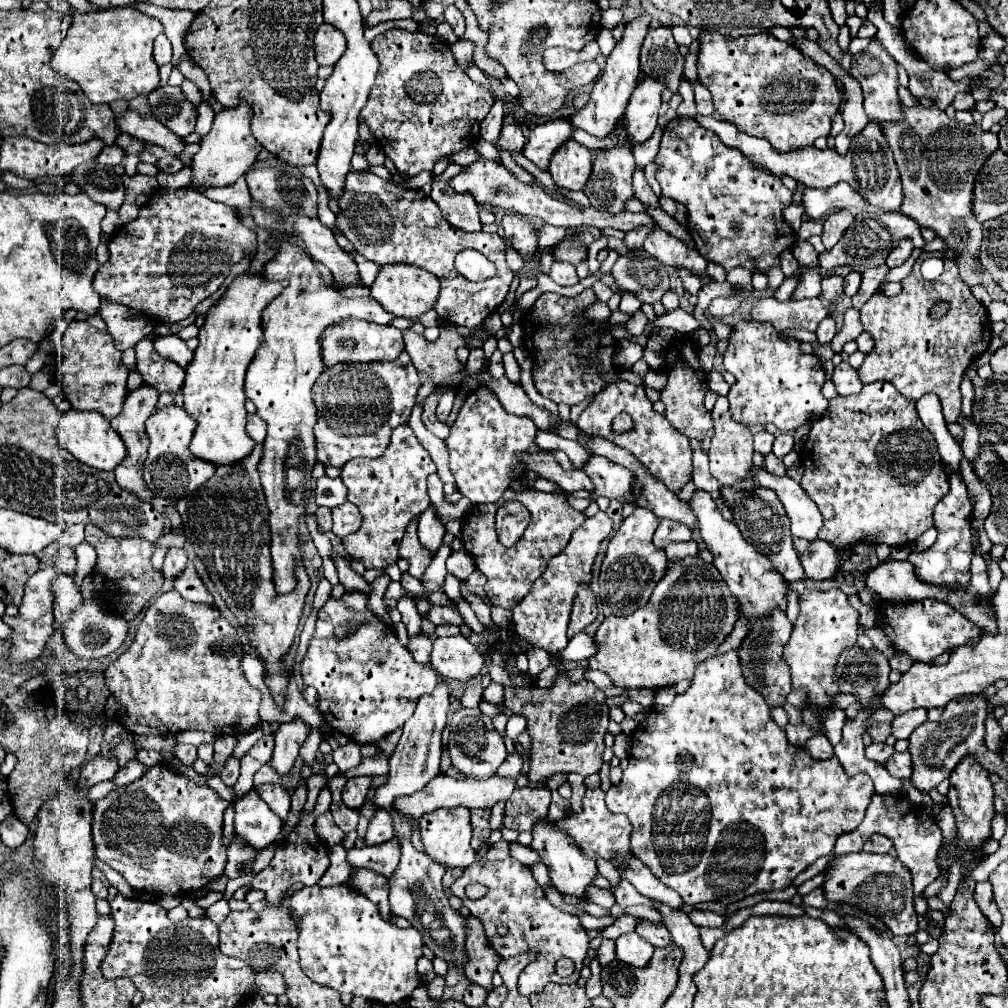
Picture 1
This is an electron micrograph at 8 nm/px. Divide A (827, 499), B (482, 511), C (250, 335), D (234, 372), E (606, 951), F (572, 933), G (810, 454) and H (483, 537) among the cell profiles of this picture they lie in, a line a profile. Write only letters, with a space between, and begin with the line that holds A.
A G
B H
C D
E
F

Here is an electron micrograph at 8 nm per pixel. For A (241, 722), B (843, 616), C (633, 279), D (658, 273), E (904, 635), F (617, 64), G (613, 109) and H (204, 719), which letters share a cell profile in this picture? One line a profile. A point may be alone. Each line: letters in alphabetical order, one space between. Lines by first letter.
A H
B
C D
E
F G

